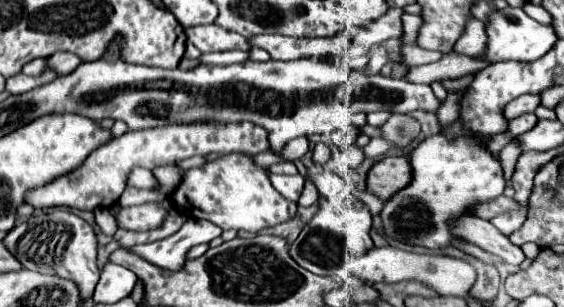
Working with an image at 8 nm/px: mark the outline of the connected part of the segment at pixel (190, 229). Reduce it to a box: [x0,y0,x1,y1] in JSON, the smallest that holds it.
[134,221,222,271]

